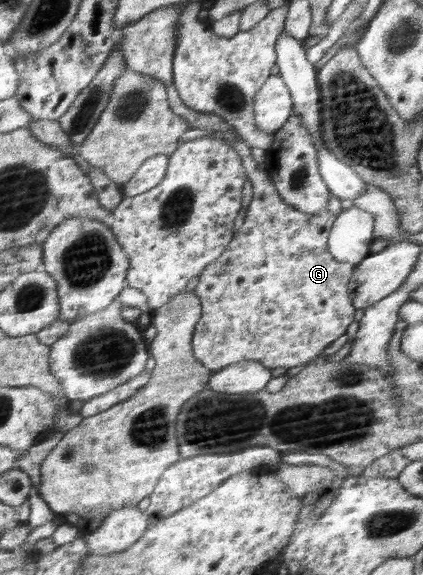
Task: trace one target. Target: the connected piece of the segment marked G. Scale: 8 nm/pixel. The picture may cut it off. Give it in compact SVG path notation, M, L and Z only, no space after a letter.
M234 130L235 138L229 142L229 146L241 156L242 160L245 160L246 170L249 172L251 183L253 184L253 197L248 206L248 212L246 221L243 222L236 232L236 236L230 240L230 244L226 246L226 250L211 262L200 272L198 275L198 284L193 292L197 298L200 298L200 306L202 308L200 318L196 323L195 330L192 338L192 351L196 360L211 371L219 371L226 368L228 365L238 364L243 361L255 361L266 368L292 368L294 366L300 366L300 364L310 363L315 357L318 357L321 353L334 342L338 340L340 336L346 334L348 326L354 322L354 312L356 308L350 302L350 292L348 292L348 280L350 280L351 274L354 272L354 264L346 261L336 261L330 251L327 249L328 232L333 228L333 223L337 221L337 217L325 210L320 214L305 214L298 211L295 206L290 205L278 194L276 184L273 182L272 176L266 173L265 170L258 169L256 160L251 156L251 147L246 143L238 133Z

